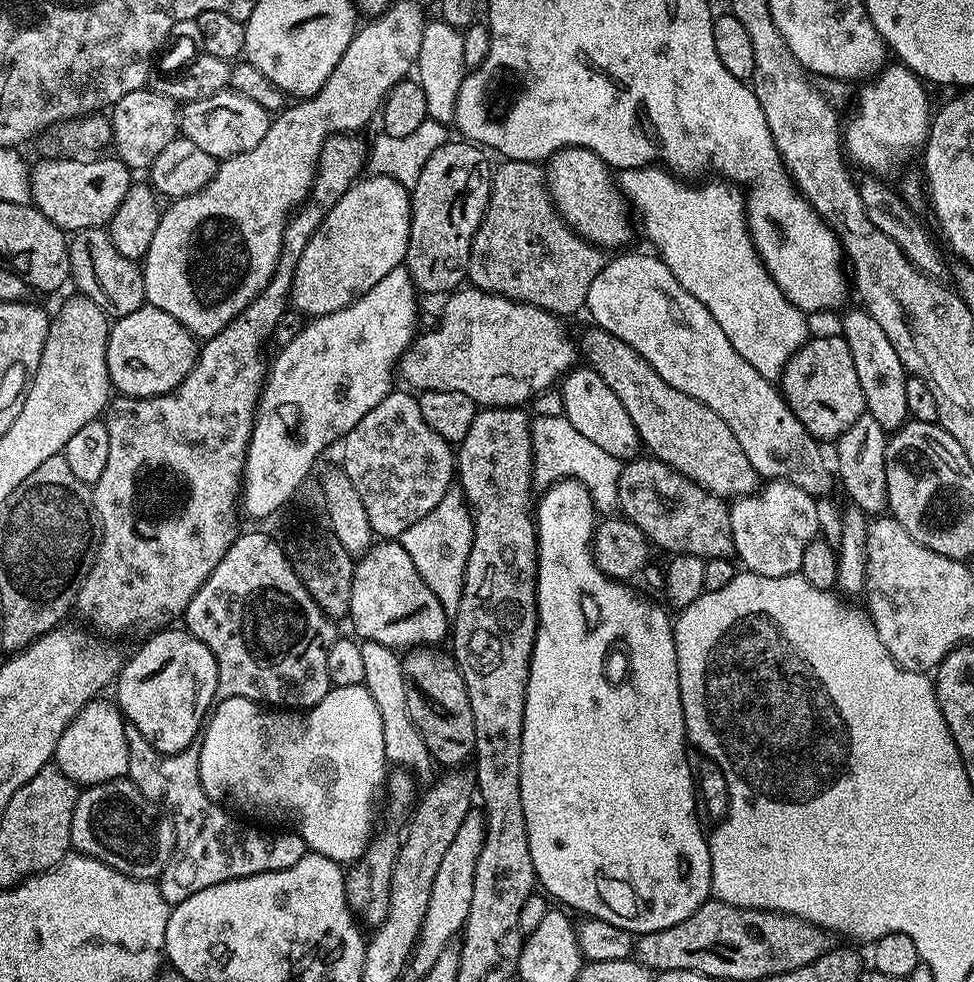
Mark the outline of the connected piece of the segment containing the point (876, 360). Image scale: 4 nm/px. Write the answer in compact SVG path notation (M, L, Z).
M855 306L844 316L839 331L845 342L850 346L850 354L854 357L854 370L858 370L858 382L862 382L864 407L867 415L874 418L874 422L881 424L886 430L901 428L909 419L906 406L906 382L909 373L904 370L904 363L894 351L890 338L886 338L882 326L874 322L869 312L863 307Z

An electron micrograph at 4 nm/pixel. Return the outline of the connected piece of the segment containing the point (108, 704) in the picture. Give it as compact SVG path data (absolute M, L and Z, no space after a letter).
M97 698L91 700L78 715L72 719L70 726L62 730L62 738L58 738L56 755L54 757L55 767L66 774L78 786L91 786L94 784L105 784L111 780L119 780L127 777L128 774L128 747L126 746L126 723L123 712L120 711L120 705L111 699Z

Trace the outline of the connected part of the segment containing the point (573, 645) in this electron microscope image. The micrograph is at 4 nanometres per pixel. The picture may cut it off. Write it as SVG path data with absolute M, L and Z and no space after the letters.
M565 478L557 480L555 484L547 489L544 497L539 497L538 503L534 508L534 519L536 522L536 641L534 650L530 658L530 670L528 671L528 685L526 686L526 698L524 699L524 725L522 726L522 774L520 775L520 793L522 794L522 810L526 818L526 834L530 842L530 858L534 862L536 879L539 887L553 901L561 900L569 909L577 908L584 916L593 916L602 922L610 922L610 926L618 926L622 930L633 934L643 934L646 932L657 932L666 930L670 926L678 926L678 922L686 922L694 910L698 910L712 896L712 859L708 849L708 836L700 829L700 820L696 817L698 812L698 789L694 779L693 765L688 765L689 745L686 743L686 733L684 731L684 711L682 710L682 698L680 697L680 683L678 682L678 654L676 653L676 643L672 633L673 617L668 617L669 609L663 603L655 604L648 596L643 596L640 592L635 592L628 582L621 582L607 576L596 565L596 560L592 556L592 536L596 532L598 523L598 509L592 503L590 494L586 486L582 486L576 480Z

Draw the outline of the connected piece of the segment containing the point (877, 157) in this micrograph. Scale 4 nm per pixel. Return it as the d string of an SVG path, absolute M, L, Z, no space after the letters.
M885 63L884 67L867 82L861 83L860 97L852 117L842 128L842 148L847 159L865 173L877 178L888 175L903 162L904 156L923 149L928 140L928 126L932 122L933 109L928 109L928 92L925 81L915 76L905 64Z

